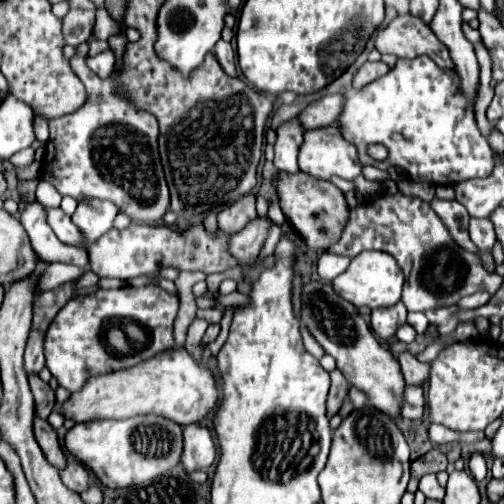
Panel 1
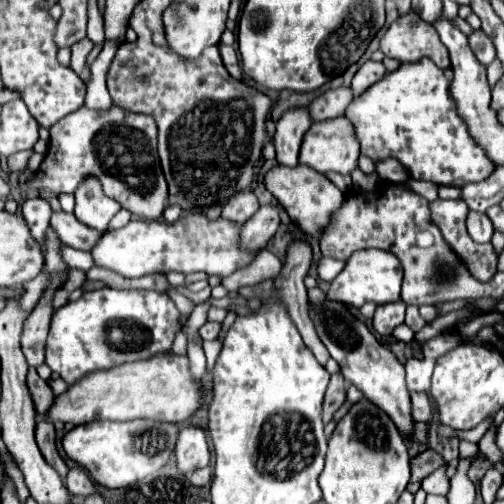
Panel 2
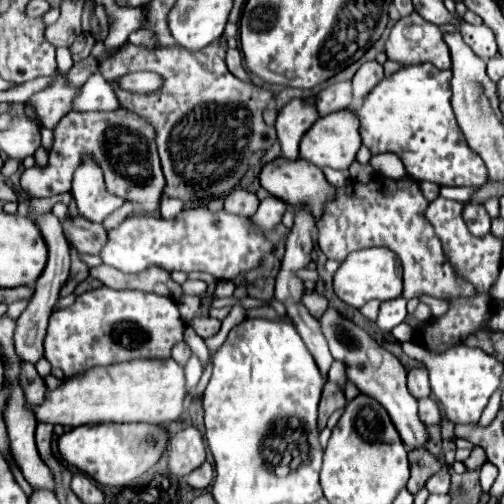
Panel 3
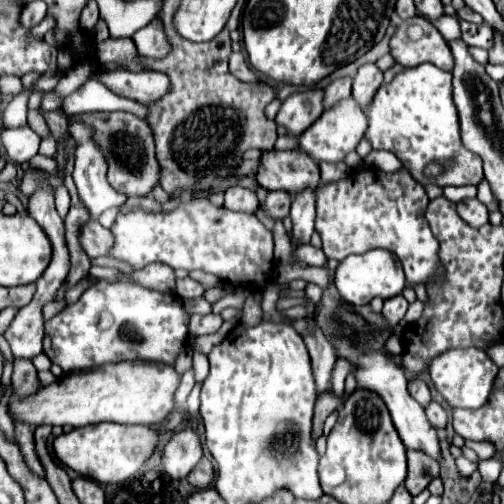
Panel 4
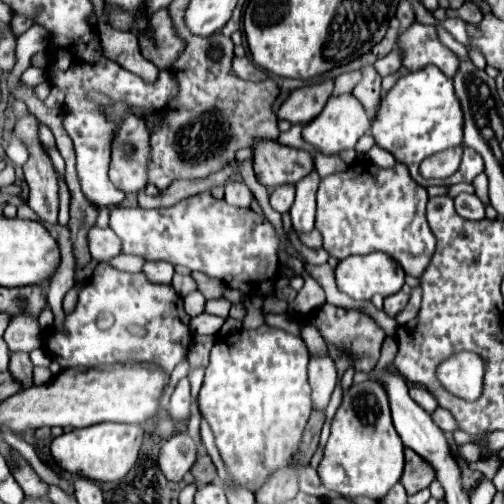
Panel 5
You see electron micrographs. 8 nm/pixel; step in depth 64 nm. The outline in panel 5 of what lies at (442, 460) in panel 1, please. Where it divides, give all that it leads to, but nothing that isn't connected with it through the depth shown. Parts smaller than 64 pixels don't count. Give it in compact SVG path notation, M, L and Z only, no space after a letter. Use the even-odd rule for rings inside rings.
M404 450L406 456L406 466L404 466L404 474L402 474L402 484L406 488L408 494L416 494L424 488L430 486L430 482L434 480L434 468L416 452L412 450Z

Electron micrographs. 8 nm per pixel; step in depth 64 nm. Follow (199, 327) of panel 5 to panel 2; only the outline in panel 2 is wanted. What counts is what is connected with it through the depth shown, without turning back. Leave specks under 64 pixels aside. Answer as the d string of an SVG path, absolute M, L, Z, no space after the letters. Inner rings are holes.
M206 322L206 324L200 328L202 340L216 340L218 334L220 334L220 322Z

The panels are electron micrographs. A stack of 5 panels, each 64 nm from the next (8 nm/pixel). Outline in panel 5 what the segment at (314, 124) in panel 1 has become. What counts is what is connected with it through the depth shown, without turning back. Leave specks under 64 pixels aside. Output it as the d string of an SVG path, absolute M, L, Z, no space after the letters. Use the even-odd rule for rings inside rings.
M356 70L356 72L340 74L340 76L334 80L334 92L332 92L332 96L338 96L338 94L350 94L358 80L360 80L360 72L358 72L358 70Z

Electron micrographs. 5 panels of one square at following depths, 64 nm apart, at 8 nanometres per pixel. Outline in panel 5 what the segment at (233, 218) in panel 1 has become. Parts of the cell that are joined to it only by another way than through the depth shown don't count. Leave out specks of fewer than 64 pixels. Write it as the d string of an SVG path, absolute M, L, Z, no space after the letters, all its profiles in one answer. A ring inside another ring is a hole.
M230 180L230 182L226 182L224 190L226 190L224 200L226 200L230 206L236 206L236 208L240 208L240 206L242 206L242 208L250 208L250 206L252 206L254 196L252 196L252 192L248 190L248 186L246 186L244 182L234 182L234 180Z

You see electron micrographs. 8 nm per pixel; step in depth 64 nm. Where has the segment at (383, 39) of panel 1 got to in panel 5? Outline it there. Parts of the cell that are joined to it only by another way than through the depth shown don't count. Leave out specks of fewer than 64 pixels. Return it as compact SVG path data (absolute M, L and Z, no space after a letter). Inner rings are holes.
M414 22L398 36L398 48L402 50L402 64L408 70L420 70L434 64L450 78L458 70L458 56L438 40L434 26Z

